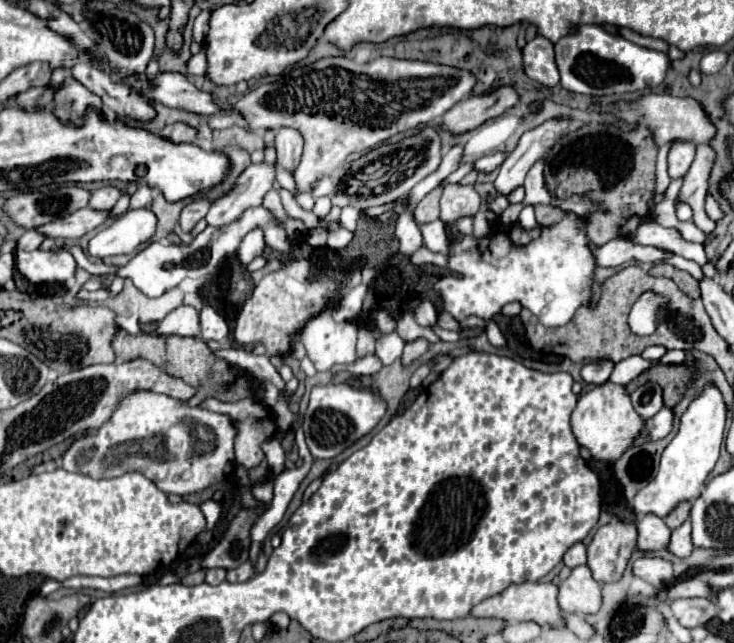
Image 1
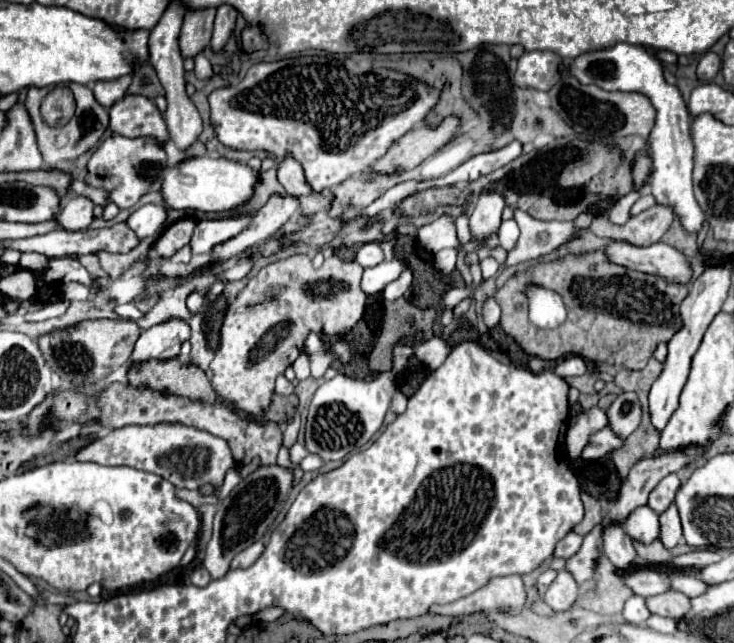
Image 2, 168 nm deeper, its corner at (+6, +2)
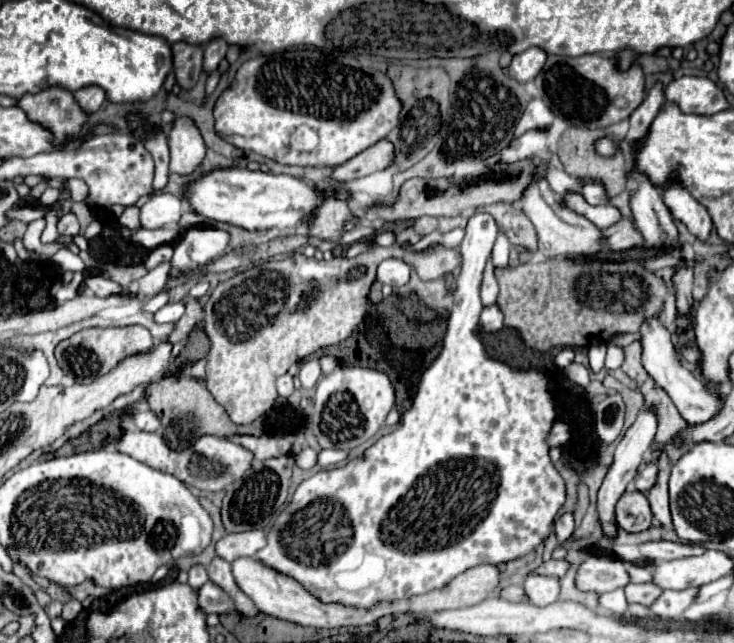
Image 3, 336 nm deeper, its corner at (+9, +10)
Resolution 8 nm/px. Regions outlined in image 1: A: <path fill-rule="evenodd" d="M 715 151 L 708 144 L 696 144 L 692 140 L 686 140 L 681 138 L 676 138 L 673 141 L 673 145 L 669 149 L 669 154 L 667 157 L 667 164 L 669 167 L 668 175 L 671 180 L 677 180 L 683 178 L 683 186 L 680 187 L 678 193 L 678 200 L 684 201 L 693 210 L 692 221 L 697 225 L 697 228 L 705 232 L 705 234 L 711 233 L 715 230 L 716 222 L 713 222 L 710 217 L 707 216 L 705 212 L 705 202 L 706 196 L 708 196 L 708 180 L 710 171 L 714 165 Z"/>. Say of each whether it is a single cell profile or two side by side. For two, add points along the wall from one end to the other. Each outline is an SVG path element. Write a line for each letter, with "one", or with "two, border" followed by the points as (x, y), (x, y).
A: two, border (696, 144), (694, 158), (683, 178)

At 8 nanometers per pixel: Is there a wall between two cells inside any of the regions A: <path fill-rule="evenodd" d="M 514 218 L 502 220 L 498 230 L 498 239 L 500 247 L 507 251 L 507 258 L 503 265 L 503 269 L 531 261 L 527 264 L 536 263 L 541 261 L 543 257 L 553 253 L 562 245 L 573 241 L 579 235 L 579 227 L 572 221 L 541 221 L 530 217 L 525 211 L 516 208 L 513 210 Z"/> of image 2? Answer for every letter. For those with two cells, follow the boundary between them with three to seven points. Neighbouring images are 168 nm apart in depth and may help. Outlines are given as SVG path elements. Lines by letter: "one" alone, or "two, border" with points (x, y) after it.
A: two, border (514, 218), (518, 226), (519, 235), (509, 251)

